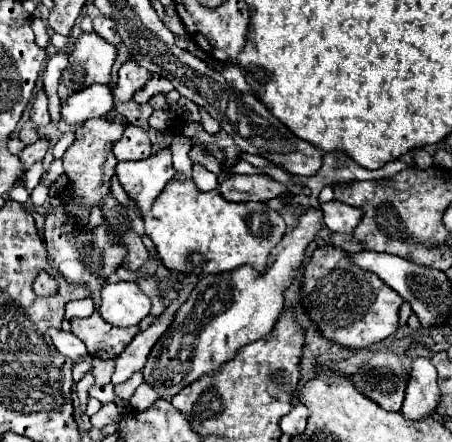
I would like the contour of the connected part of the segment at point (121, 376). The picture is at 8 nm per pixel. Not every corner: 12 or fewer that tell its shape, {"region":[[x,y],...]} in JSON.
{"region":[[175,300],[115,358],[113,384],[143,370],[147,354],[173,322]]}

